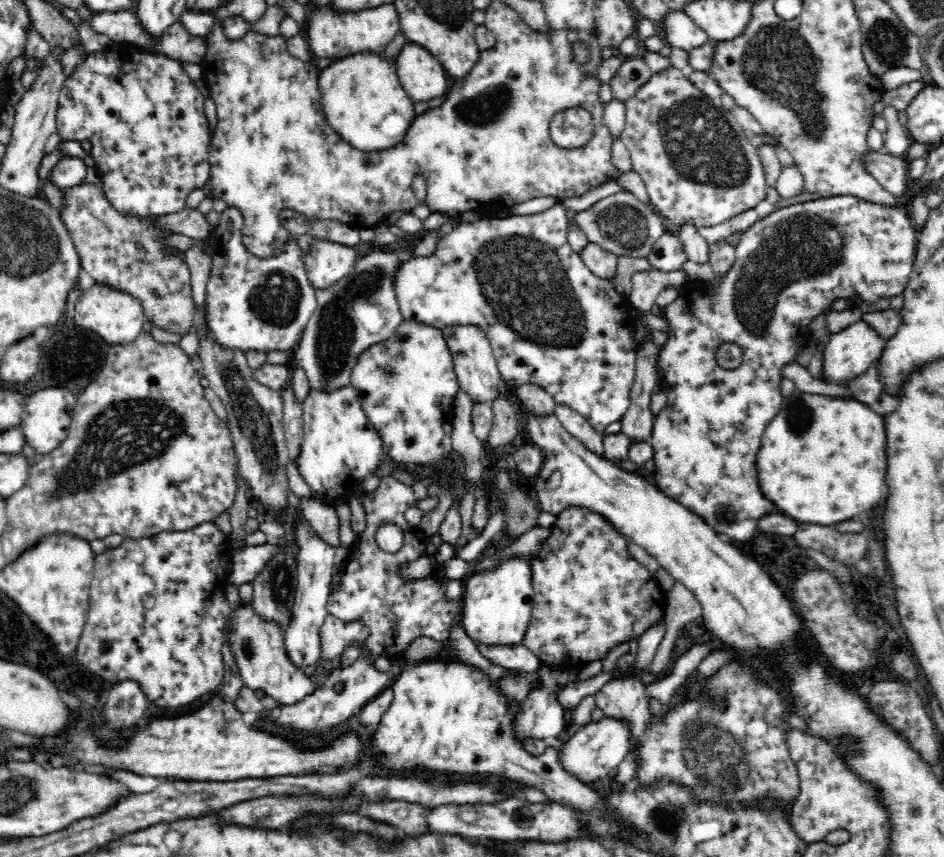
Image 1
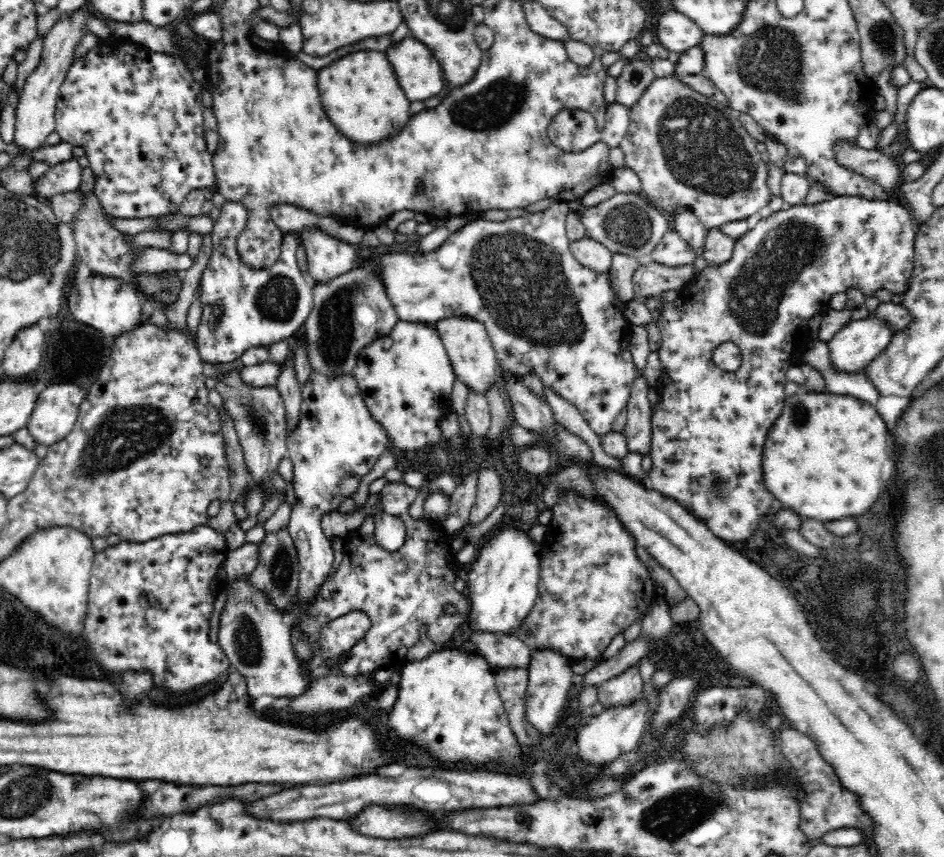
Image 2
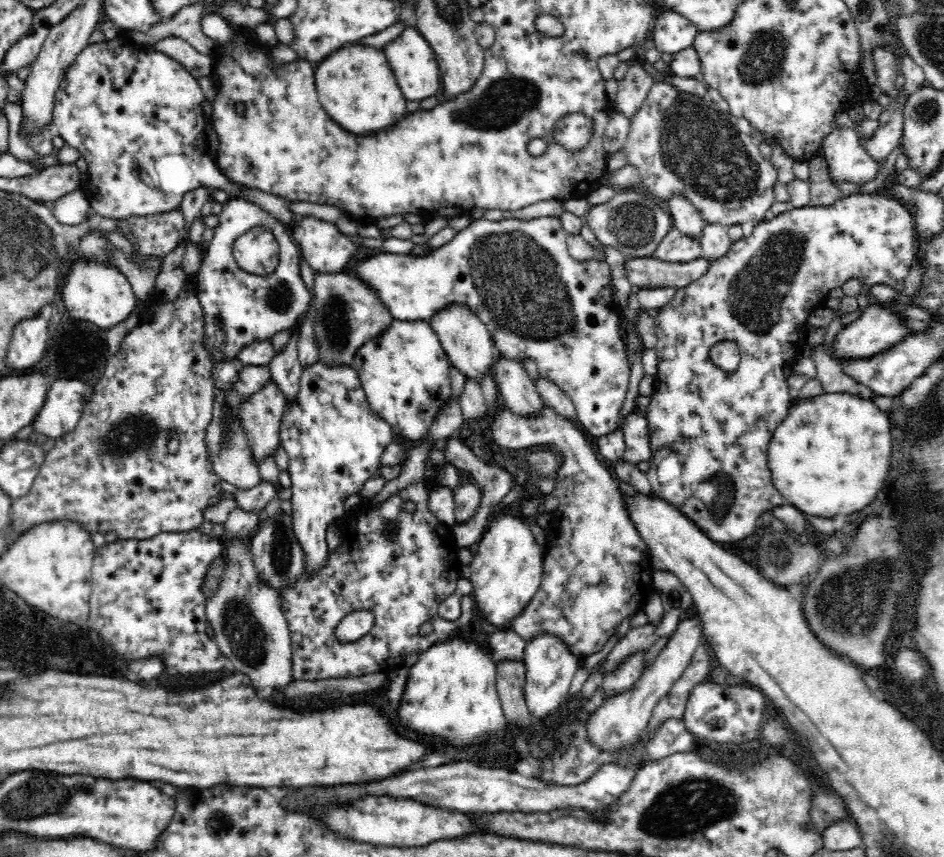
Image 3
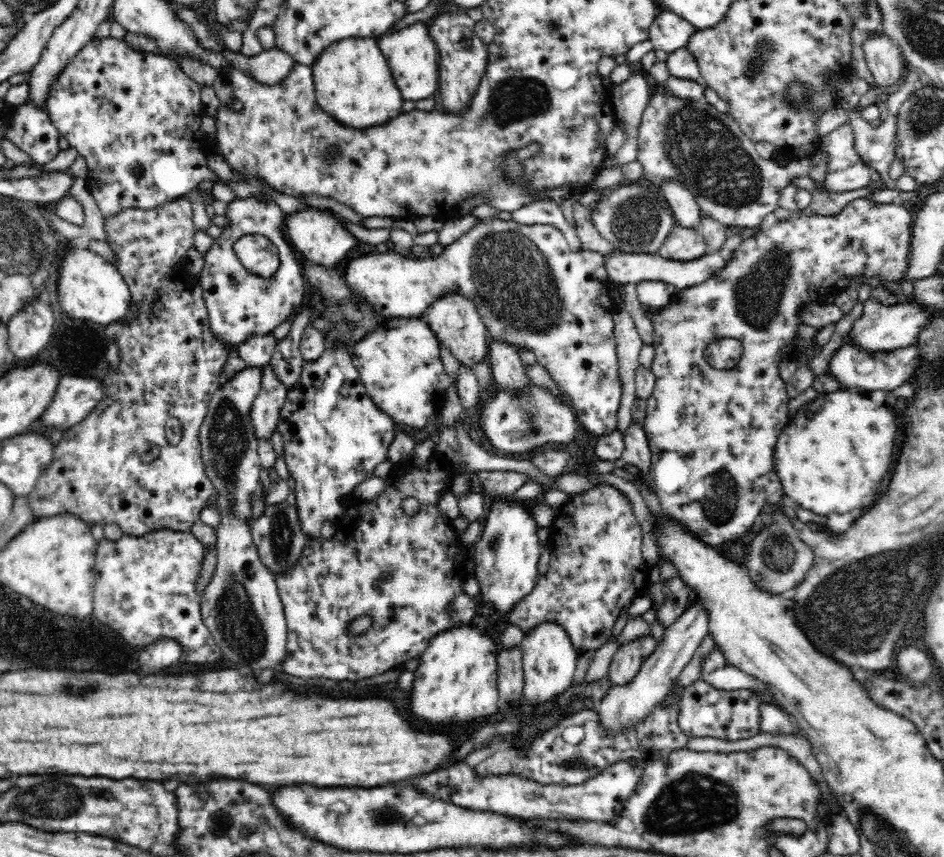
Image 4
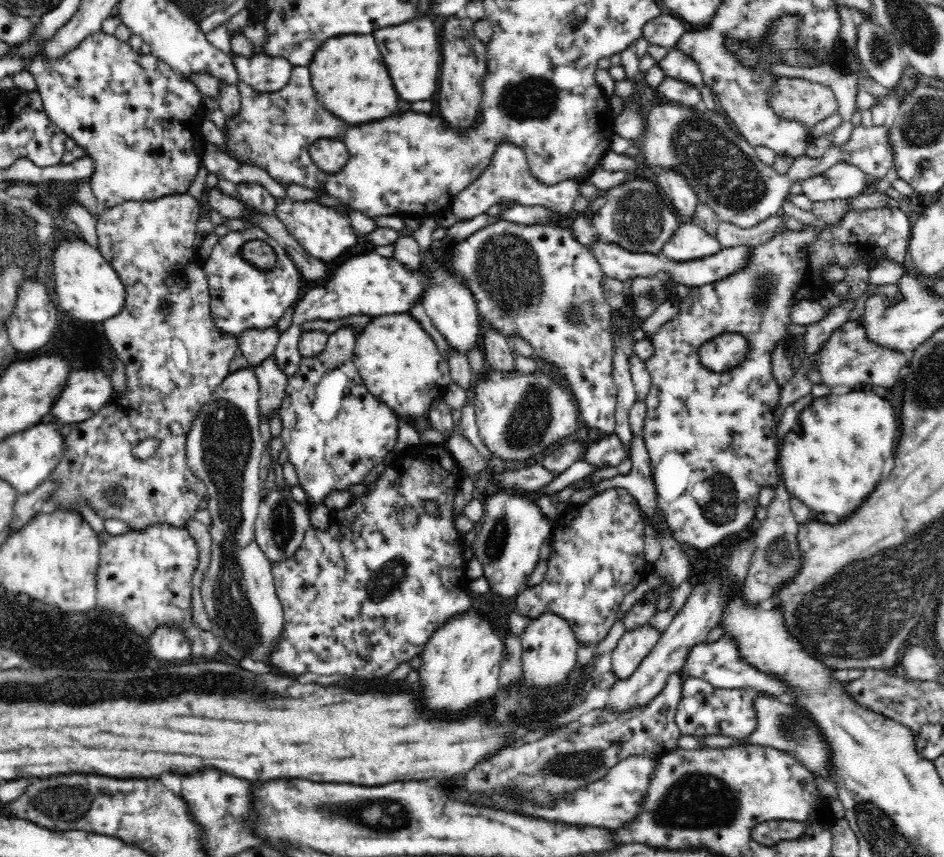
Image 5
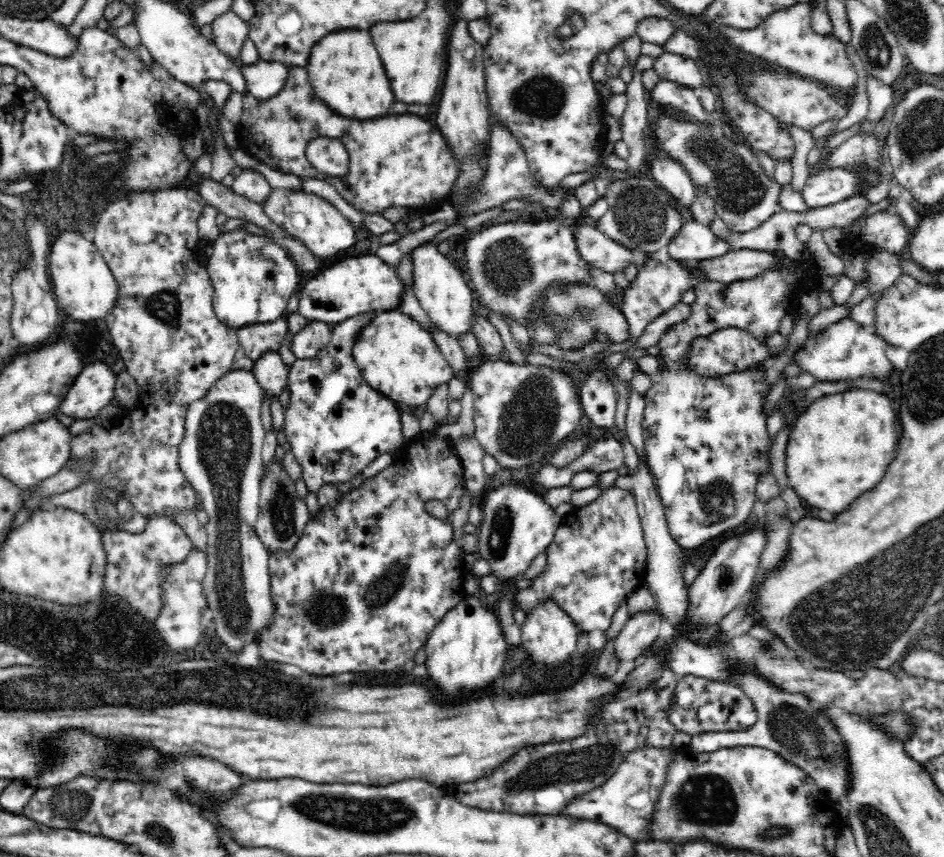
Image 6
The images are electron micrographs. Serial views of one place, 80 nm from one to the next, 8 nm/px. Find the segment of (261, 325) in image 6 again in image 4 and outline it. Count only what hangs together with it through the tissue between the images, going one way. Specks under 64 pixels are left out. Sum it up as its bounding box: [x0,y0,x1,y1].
[235,333,277,367]

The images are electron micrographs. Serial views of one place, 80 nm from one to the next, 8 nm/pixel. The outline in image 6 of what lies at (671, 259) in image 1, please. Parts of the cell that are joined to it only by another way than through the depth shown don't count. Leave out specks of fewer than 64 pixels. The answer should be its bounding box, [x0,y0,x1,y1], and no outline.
[668,219,732,263]

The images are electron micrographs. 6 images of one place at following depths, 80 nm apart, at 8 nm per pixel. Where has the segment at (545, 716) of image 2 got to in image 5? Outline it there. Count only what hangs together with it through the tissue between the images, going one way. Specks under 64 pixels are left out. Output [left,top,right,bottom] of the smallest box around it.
[520,612,580,688]

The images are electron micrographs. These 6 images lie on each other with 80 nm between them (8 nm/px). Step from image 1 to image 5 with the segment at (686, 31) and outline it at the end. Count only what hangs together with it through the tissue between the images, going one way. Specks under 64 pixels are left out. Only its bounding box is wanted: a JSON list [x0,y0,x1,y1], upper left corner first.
[641,15,692,50]

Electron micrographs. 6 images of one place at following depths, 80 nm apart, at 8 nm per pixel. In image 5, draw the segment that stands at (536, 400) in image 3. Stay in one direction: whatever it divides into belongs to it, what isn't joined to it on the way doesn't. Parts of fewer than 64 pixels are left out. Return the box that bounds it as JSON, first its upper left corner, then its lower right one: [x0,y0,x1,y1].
[480,326,515,372]

